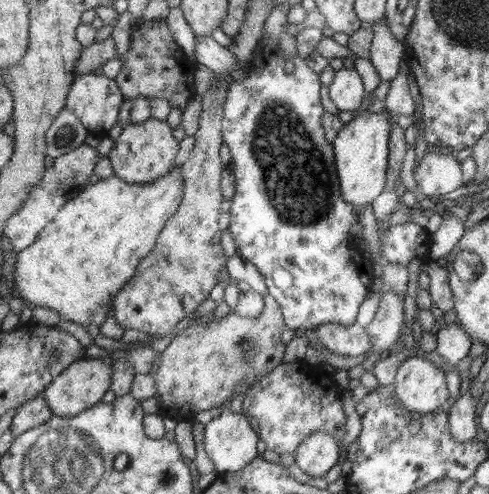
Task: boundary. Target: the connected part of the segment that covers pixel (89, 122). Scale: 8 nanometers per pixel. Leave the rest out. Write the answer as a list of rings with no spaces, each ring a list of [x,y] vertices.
[[[93,73],[76,75],[65,108],[71,110],[90,133],[105,137],[117,123],[125,99],[113,79]]]

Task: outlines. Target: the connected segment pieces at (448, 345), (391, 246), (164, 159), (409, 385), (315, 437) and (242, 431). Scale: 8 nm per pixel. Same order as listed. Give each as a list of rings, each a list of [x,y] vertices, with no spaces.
[[[444,321],[444,324],[440,325],[436,336],[436,352],[438,352],[446,362],[455,365],[469,356],[472,338],[469,334],[466,334],[466,331],[456,322],[449,323]]]
[[[408,220],[406,224],[398,224],[390,226],[388,230],[382,230],[379,242],[382,255],[392,264],[396,263],[407,267],[411,260],[420,260],[422,264],[432,261],[430,256],[431,234],[422,226],[412,223],[411,220]]]
[[[154,117],[138,124],[126,123],[107,155],[113,166],[114,175],[128,184],[144,184],[155,181],[176,168],[179,142],[174,139],[172,131],[166,121]]]
[[[423,357],[406,359],[398,367],[393,384],[397,400],[421,415],[432,413],[449,399],[444,371]]]
[[[316,432],[298,446],[294,460],[309,476],[325,478],[328,470],[343,460],[343,447],[332,436]]]
[[[224,410],[220,416],[212,418],[205,426],[205,452],[218,475],[234,474],[252,464],[252,460],[256,461],[259,458],[258,441],[258,434],[252,430],[242,413],[234,414],[230,410]]]

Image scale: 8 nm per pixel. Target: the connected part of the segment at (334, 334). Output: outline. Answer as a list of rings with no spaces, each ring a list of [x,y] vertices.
[[[327,322],[315,326],[314,331],[319,342],[336,355],[357,357],[367,355],[372,350],[367,328],[356,322],[348,326]]]

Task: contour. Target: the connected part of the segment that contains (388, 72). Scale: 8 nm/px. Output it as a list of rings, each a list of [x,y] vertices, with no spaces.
[[[384,16],[384,20],[374,23],[370,29],[373,37],[367,61],[374,65],[380,82],[392,82],[398,76],[400,63],[404,59],[403,44],[391,34],[386,20],[387,16]]]

